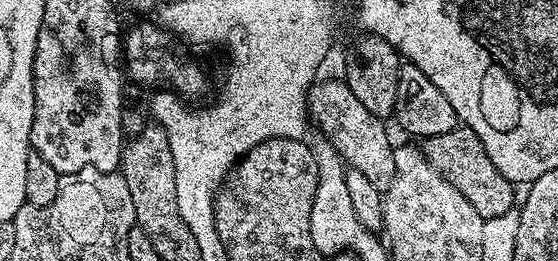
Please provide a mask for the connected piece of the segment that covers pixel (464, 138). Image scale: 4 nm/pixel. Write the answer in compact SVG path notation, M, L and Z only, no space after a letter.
M458 126L455 130L447 130L447 134L424 137L423 151L429 165L443 178L447 178L447 182L451 182L451 186L455 186L455 190L459 190L459 194L463 194L463 198L467 198L467 202L471 202L471 206L475 206L485 220L498 218L515 208L515 185L503 178L499 170L495 170L495 162L491 162L475 130Z

